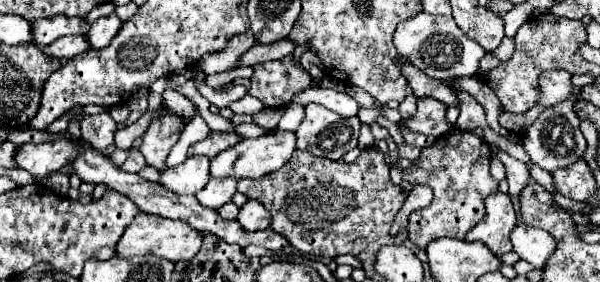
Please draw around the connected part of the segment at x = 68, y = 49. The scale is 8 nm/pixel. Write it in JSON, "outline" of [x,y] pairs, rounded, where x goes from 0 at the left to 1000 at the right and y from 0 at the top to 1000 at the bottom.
{"outline":[[[105,128],[78,156],[72,170],[72,191],[88,199],[88,206],[125,206],[128,191],[138,191],[138,177],[148,177],[148,170],[152,163],[145,163],[142,128]]]}

